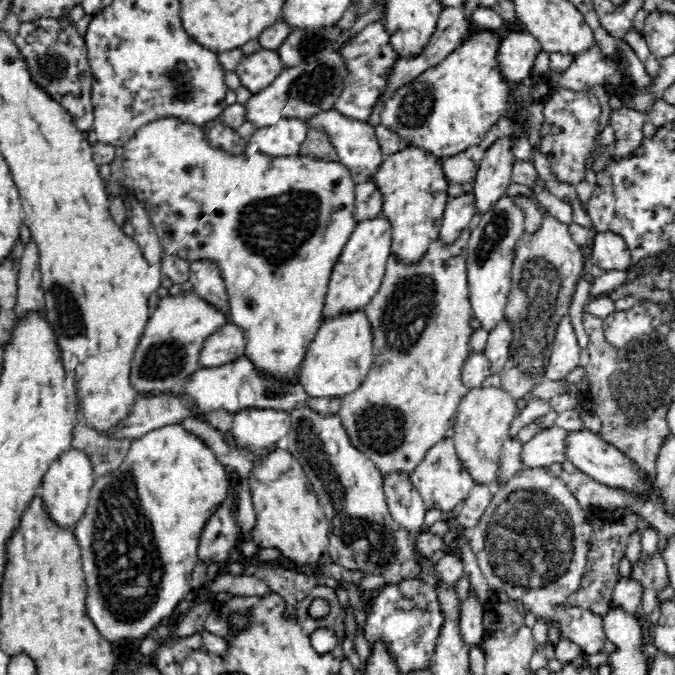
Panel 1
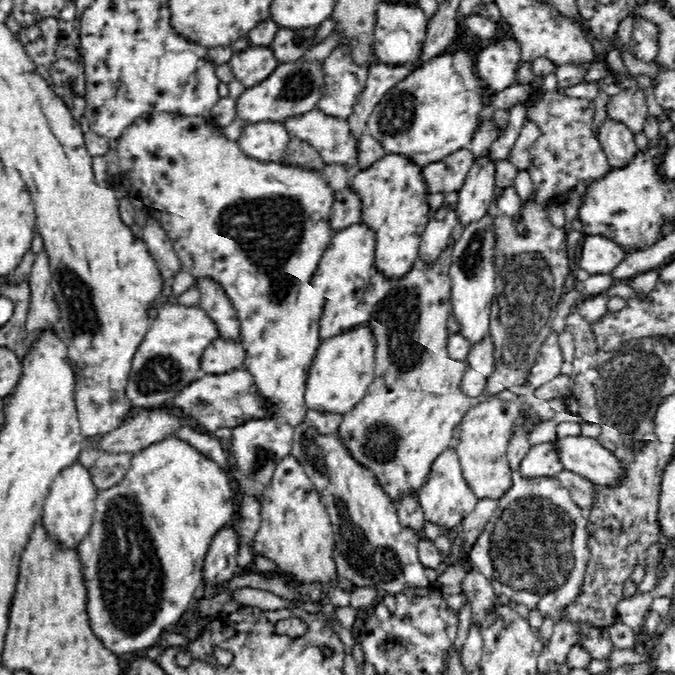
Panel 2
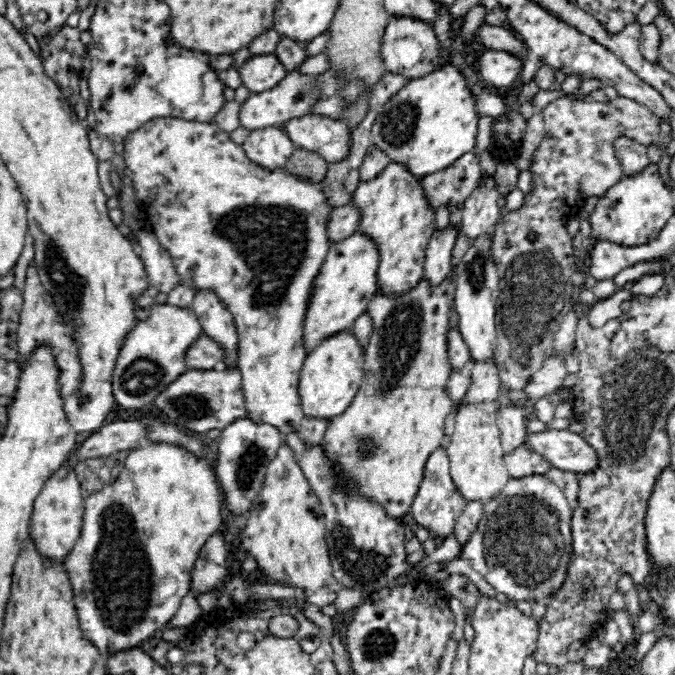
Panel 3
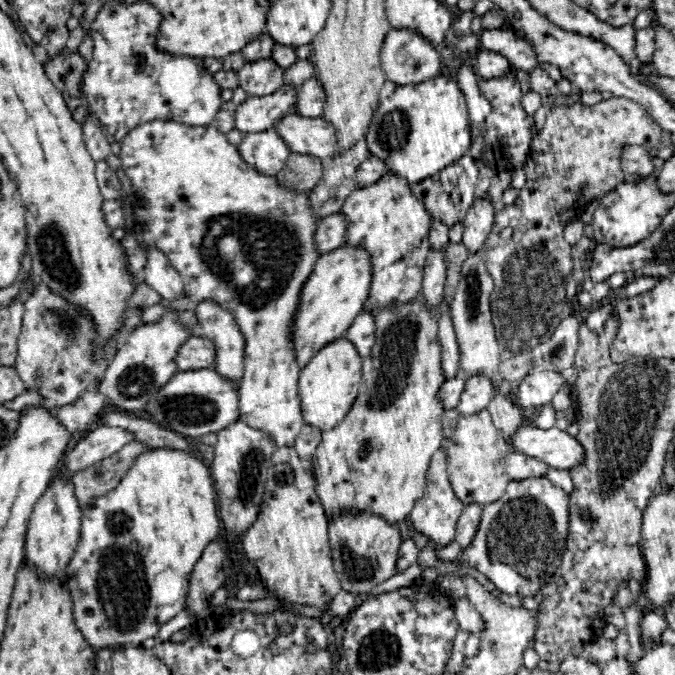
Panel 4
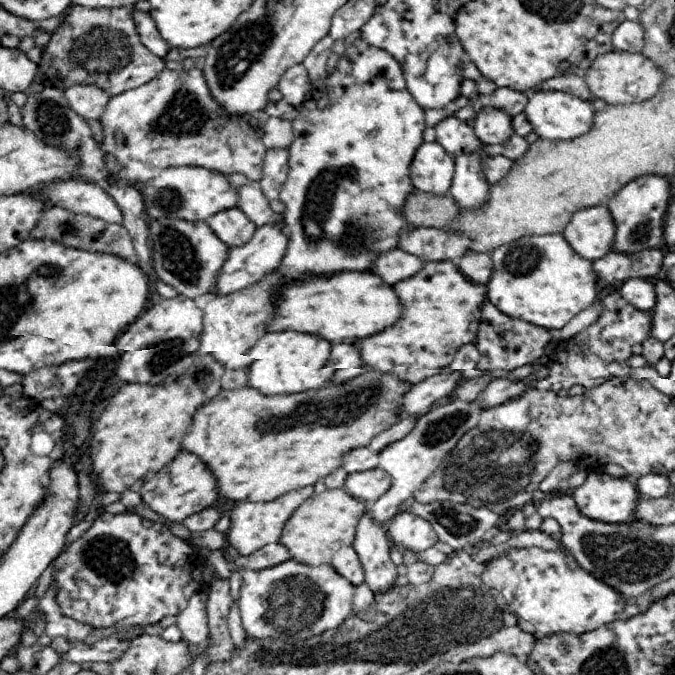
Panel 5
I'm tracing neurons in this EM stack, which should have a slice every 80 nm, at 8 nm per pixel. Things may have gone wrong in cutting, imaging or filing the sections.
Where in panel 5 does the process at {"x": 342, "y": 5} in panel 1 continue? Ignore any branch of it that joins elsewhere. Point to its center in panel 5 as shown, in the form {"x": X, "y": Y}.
{"x": 555, "y": 116}

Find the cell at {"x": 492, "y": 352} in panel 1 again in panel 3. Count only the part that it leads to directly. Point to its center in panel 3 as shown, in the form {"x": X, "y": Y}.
{"x": 486, "y": 379}

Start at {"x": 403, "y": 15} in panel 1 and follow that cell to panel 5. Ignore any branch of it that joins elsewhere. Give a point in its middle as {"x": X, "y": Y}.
{"x": 592, "y": 233}

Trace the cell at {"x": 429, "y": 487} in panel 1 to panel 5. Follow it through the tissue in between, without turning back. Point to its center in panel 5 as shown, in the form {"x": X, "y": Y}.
{"x": 254, "y": 526}

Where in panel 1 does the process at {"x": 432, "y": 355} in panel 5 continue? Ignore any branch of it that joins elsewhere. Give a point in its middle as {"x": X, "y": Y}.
{"x": 416, "y": 189}

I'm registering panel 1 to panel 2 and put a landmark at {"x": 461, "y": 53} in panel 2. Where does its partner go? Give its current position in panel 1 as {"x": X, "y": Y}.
{"x": 474, "y": 51}

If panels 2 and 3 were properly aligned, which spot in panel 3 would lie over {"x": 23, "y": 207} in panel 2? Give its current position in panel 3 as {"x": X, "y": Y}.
{"x": 14, "y": 204}

